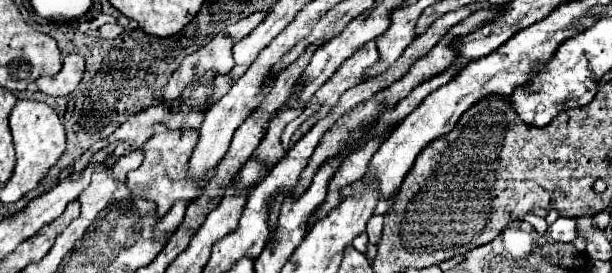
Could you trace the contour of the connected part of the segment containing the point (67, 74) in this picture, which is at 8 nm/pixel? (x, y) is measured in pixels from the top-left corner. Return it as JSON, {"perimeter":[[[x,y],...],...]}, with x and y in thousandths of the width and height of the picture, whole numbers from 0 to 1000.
{"perimeter":[[[118,194],[118,201],[105,209],[105,238],[101,238],[98,267],[92,267],[85,282],[65,282],[59,297],[59,311],[75,348],[108,355],[127,319],[134,275],[137,275],[137,209],[127,194]]]}

